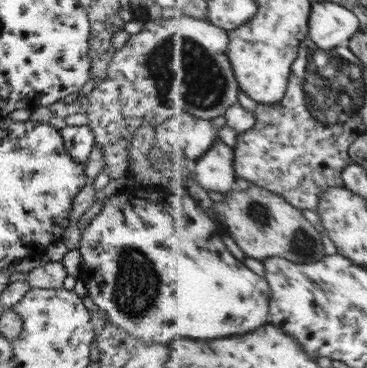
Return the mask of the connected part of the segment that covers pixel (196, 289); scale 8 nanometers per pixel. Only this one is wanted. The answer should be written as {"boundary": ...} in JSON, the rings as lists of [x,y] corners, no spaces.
{"boundary":[[[162,193],[162,207],[170,207],[172,215],[160,211],[160,203],[156,205],[142,205],[138,203],[136,197],[128,197],[128,195],[116,195],[110,199],[105,199],[100,213],[88,223],[86,229],[81,231],[80,237],[80,257],[82,257],[80,279],[87,287],[87,296],[92,299],[94,305],[98,305],[99,309],[105,313],[107,319],[114,325],[126,330],[130,336],[140,338],[145,342],[156,342],[157,344],[168,343],[172,339],[186,339],[186,337],[194,337],[194,339],[220,339],[220,337],[232,337],[232,335],[240,335],[240,333],[250,333],[256,331],[258,327],[268,323],[268,315],[270,313],[271,300],[273,299],[273,287],[268,279],[254,273],[244,259],[237,259],[234,253],[228,250],[226,240],[229,239],[227,225],[214,214],[209,203],[201,194],[197,197],[176,197],[176,195],[166,195]]]}

